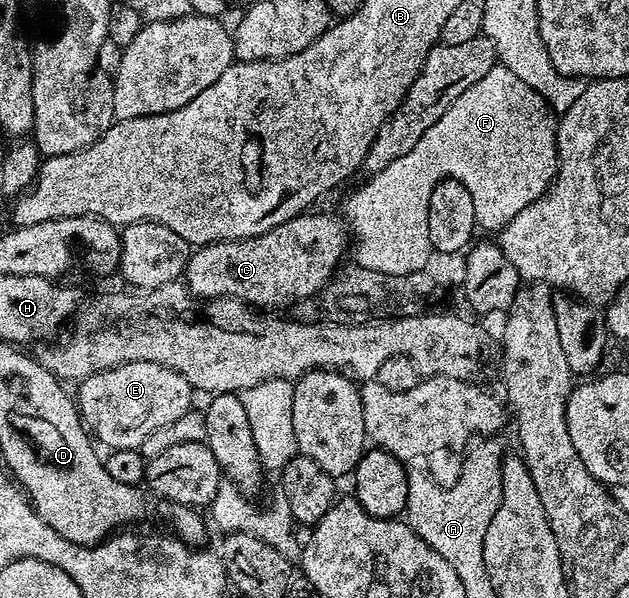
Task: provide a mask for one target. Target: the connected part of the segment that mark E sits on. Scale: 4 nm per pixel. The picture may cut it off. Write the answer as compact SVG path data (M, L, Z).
M153 361L124 362L109 370L93 371L86 377L88 378L81 384L78 392L76 391L77 407L95 439L106 444L110 450L139 449L146 436L178 420L178 416L182 416L194 406L192 385L174 368Z

